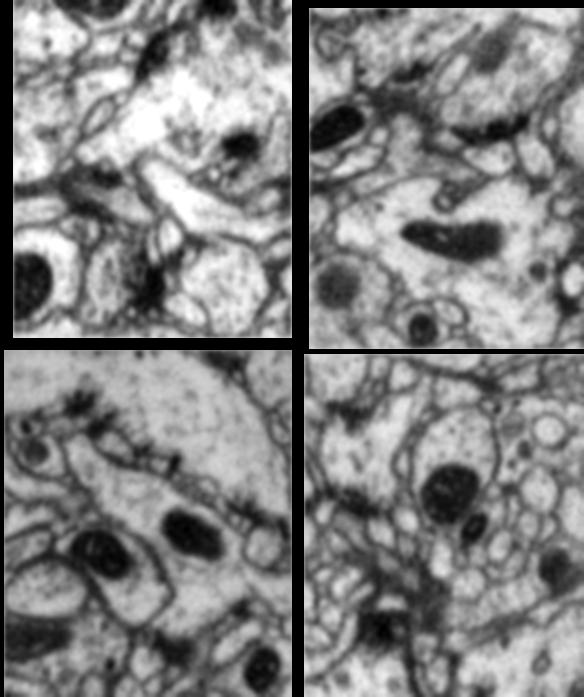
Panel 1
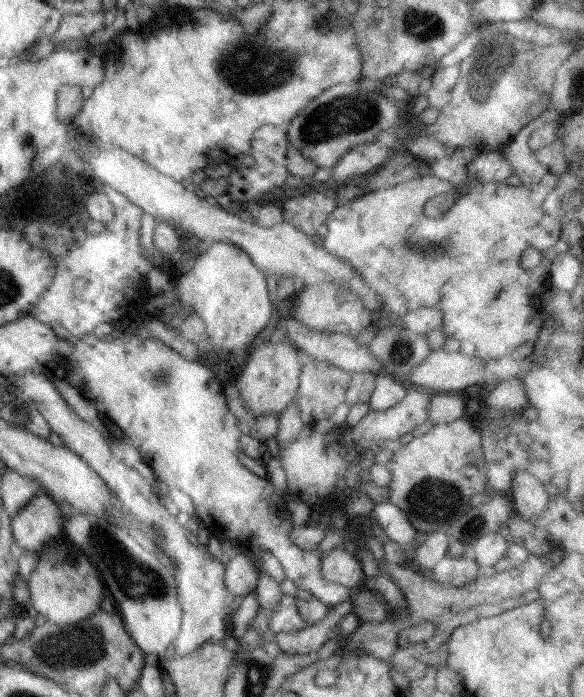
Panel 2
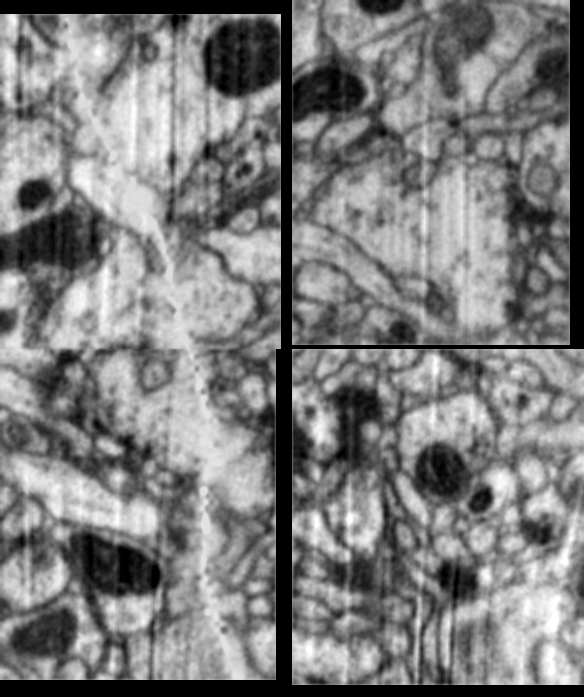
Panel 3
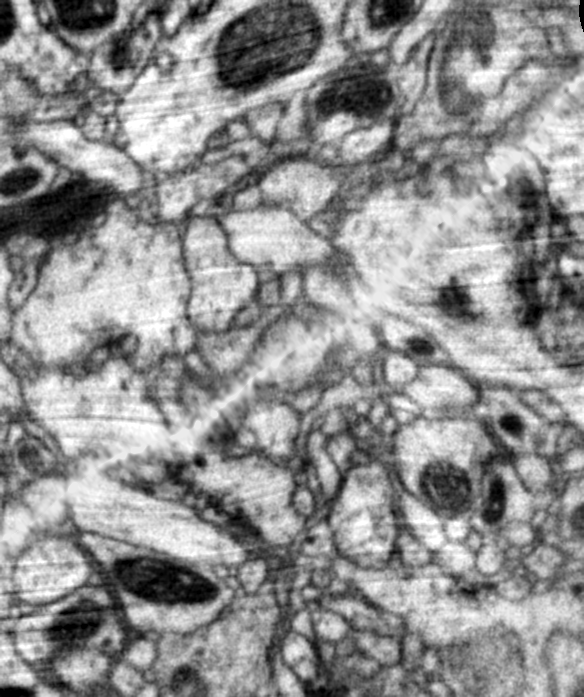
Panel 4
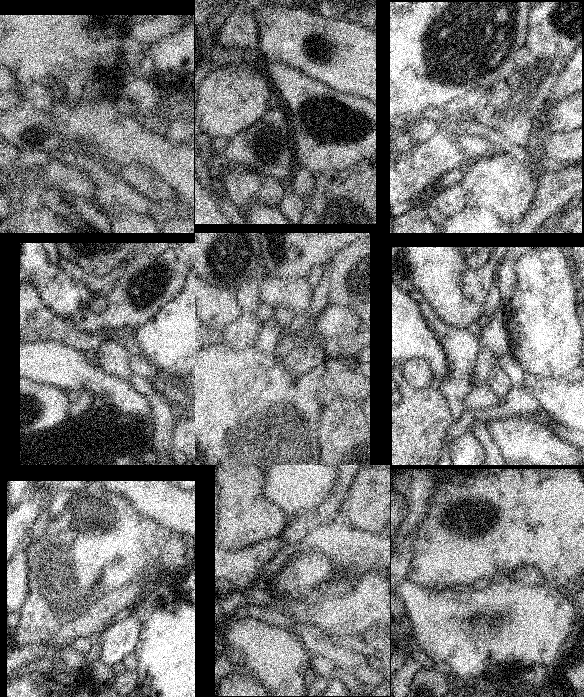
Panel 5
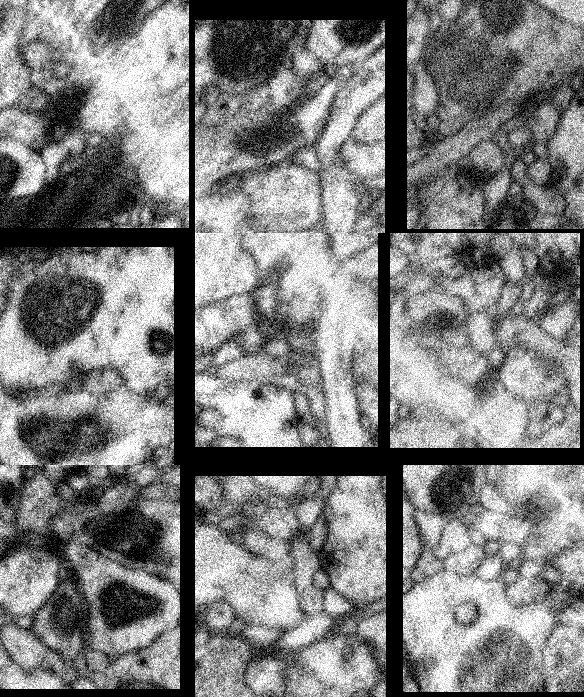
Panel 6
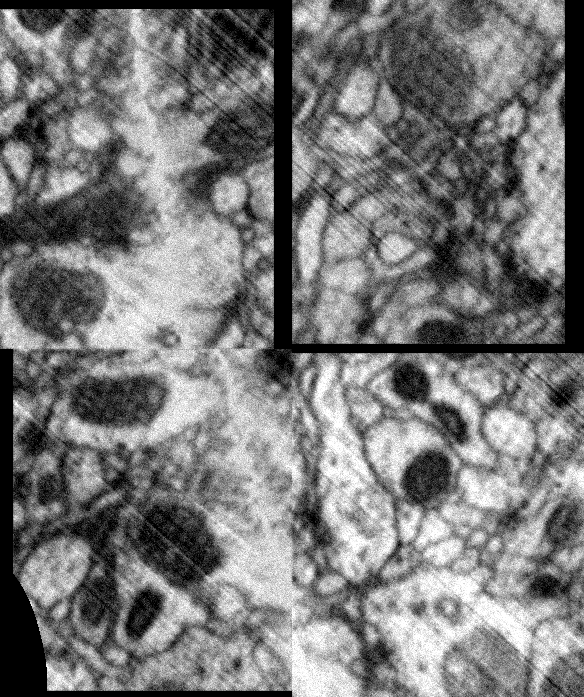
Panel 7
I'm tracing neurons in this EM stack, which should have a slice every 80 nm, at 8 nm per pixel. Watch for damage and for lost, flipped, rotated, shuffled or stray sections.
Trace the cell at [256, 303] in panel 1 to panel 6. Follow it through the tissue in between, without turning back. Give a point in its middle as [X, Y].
[213, 269]

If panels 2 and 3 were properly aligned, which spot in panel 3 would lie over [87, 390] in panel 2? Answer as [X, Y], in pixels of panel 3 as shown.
[86, 397]

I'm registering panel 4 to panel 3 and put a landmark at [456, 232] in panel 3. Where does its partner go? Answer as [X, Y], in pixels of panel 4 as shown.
[475, 235]

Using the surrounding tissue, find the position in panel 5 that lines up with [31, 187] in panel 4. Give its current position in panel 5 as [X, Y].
[48, 417]

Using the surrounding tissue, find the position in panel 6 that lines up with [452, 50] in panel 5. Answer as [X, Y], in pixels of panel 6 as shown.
[236, 49]

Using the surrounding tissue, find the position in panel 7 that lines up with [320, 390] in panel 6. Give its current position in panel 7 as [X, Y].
[313, 393]

